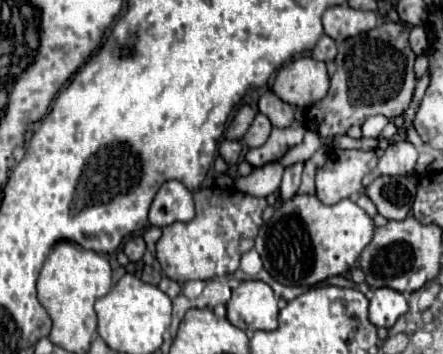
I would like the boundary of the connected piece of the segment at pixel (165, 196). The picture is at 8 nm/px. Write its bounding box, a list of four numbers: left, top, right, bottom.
[149,180,195,228]

